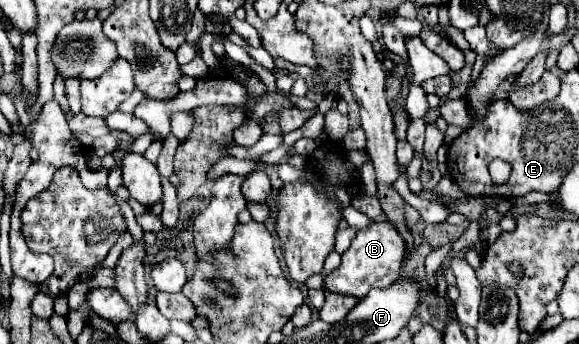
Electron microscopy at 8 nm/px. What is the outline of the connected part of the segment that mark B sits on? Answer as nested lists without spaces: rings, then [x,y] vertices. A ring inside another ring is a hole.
[[[389,221],[373,223],[371,227],[355,235],[349,249],[341,255],[341,265],[323,279],[325,281],[323,289],[353,297],[365,297],[369,289],[389,287],[399,277],[399,267],[403,265],[403,257],[405,257],[405,243],[401,235],[395,231],[395,227]]]

